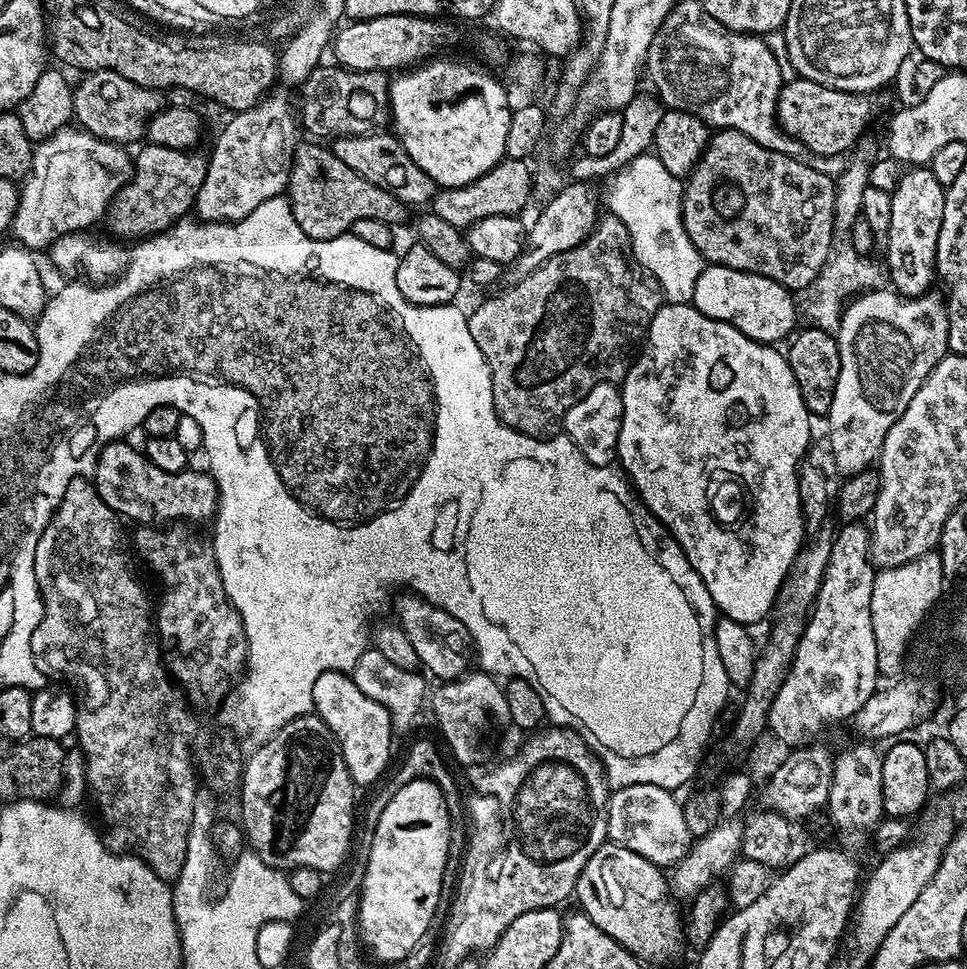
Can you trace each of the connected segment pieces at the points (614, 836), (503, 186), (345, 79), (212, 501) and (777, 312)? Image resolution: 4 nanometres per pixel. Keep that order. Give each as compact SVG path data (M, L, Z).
M635 784L617 788L608 797L608 840L665 870L671 869L688 853L694 843L686 830L683 803L662 786Z
M507 158L495 164L491 170L473 184L457 188L440 188L430 201L431 215L450 222L450 226L467 230L480 219L494 215L519 217L528 199L534 196L534 172L528 160L509 160Z
M319 66L299 89L298 117L303 131L309 137L339 138L353 135L355 124L362 130L380 130L390 120L388 90L390 76L386 72L355 72L339 66Z
M123 439L112 440L104 445L100 452L100 457L96 459L96 470L94 473L94 483L102 502L116 511L116 515L121 518L129 516L140 526L168 526L173 522L188 522L193 520L200 524L203 520L211 521L216 515L216 509L220 503L220 492L216 489L216 482L207 471L196 473L192 470L185 470L180 473L166 473L158 466L147 459L145 453L138 447L131 448L124 444Z
M708 264L702 274L698 274L698 282L694 282L694 294L690 303L711 320L732 324L759 344L775 345L780 342L776 340L783 336L791 337L797 327L796 304L792 299L794 296L789 289L783 288L770 278L734 270L721 264Z

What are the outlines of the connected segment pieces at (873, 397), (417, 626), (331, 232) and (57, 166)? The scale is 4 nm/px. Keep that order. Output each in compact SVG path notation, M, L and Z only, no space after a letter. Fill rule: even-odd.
M886 287L857 295L848 305L853 304L844 313L843 311L839 313L838 327L834 332L838 342L838 358L840 359L838 386L834 386L834 402L830 402L826 423L828 423L828 448L832 451L832 460L836 463L837 470L841 472L841 477L847 478L859 472L869 471L877 463L880 451L882 450L882 442L886 442L886 434L890 434L890 426L894 426L894 422L898 422L898 418L902 418L906 406L910 406L910 398L914 398L914 394L918 394L918 386L922 386L922 382L926 382L930 370L934 370L934 366L938 366L938 362L944 356L949 355L948 306L941 297L939 300L938 297L932 295L925 294L909 298L900 295L899 292L891 287Z
M407 595L397 598L395 619L398 627L406 634L410 646L414 646L414 654L418 654L420 659L420 668L429 677L437 676L437 681L440 682L459 680L469 671L468 656L470 660L470 649L473 647L472 637L468 635L466 626L462 626L458 618L446 614L446 610L434 606L423 596Z
M316 142L308 143L312 144L301 143L292 157L286 189L295 221L308 237L318 241L333 240L349 233L354 222L363 218L386 222L393 228L411 219L409 205L376 183L362 178L329 147L318 146Z
M69 126L63 128L60 132L55 132L49 140L37 143L35 145L35 152L33 154L33 166L31 171L27 175L26 179L23 181L22 187L19 189L19 201L17 204L17 212L14 214L13 222L10 227L11 238L17 245L24 245L27 249L48 250L56 239L62 238L63 235L69 235L71 232L83 232L85 230L91 229L91 224L96 224L105 219L106 213L109 206L112 205L112 199L120 193L120 189L124 187L132 178L134 171L134 160L130 155L128 156L129 149L127 147L121 146L119 144L111 144L109 140L103 140L98 138L94 134L85 132L83 128L79 126Z

